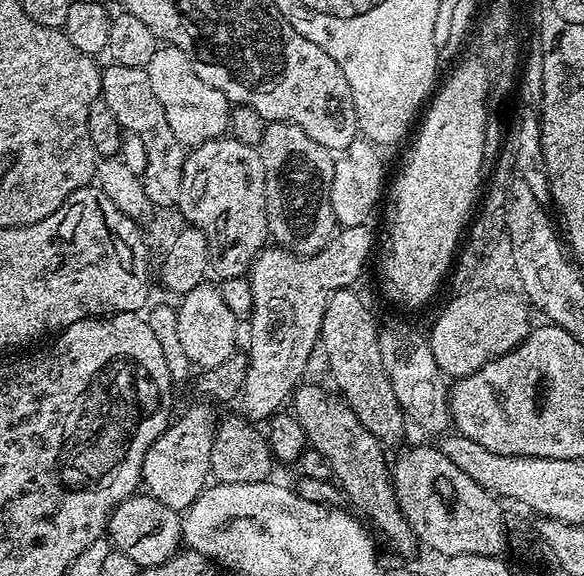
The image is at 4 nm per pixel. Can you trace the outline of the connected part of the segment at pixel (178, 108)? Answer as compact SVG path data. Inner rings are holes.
M157 46L154 57L150 57L147 65L150 86L162 109L166 109L166 122L170 125L174 137L182 141L185 149L202 145L211 139L221 138L230 127L230 104L226 96L218 93L214 85L206 85L198 73L194 73L194 65L186 53L177 47Z

